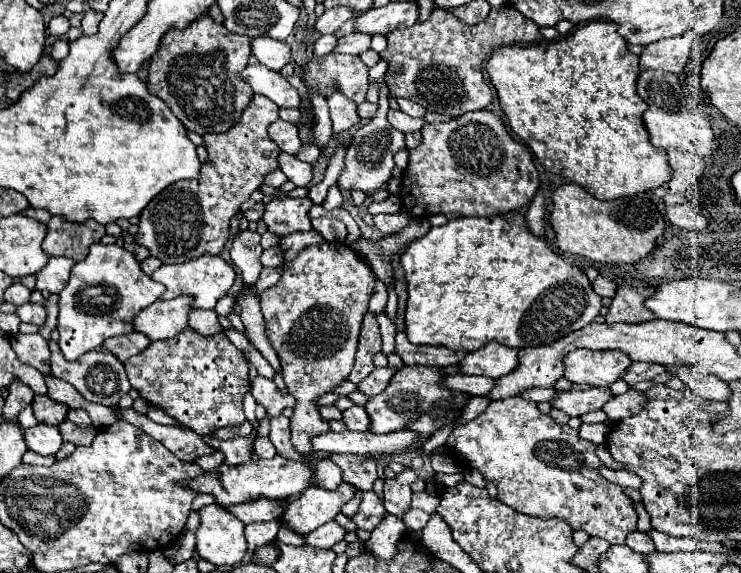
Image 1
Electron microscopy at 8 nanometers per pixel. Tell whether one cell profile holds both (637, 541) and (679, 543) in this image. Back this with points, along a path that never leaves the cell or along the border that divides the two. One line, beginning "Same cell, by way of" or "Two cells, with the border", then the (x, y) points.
Two cells, with the border (646, 533), (654, 541), (656, 551)

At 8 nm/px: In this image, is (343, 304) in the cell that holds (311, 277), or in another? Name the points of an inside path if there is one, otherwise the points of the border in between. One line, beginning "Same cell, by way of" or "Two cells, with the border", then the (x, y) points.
Same cell, by way of (317, 294)

